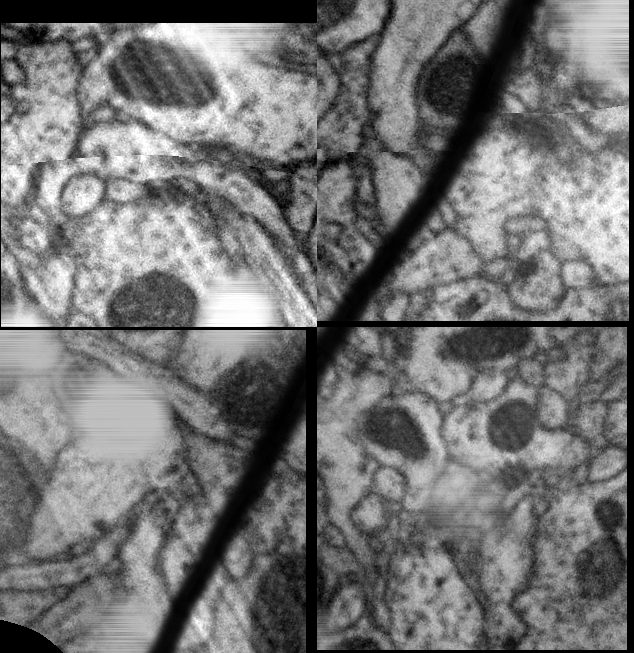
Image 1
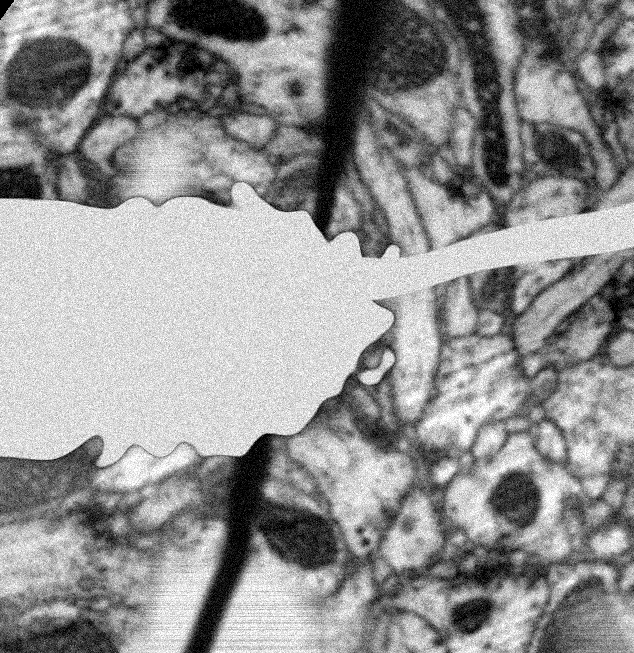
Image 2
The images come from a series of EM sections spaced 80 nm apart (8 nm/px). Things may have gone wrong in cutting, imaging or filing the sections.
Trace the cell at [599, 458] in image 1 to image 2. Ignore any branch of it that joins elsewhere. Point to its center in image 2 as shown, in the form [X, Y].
[614, 541]

